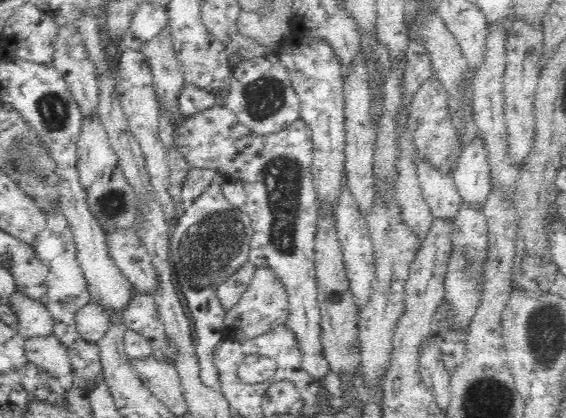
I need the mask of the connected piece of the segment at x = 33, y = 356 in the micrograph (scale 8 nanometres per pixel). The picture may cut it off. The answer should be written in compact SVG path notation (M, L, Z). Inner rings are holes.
M54 333L25 339L24 349L28 362L36 364L39 370L55 378L72 373L67 349Z

